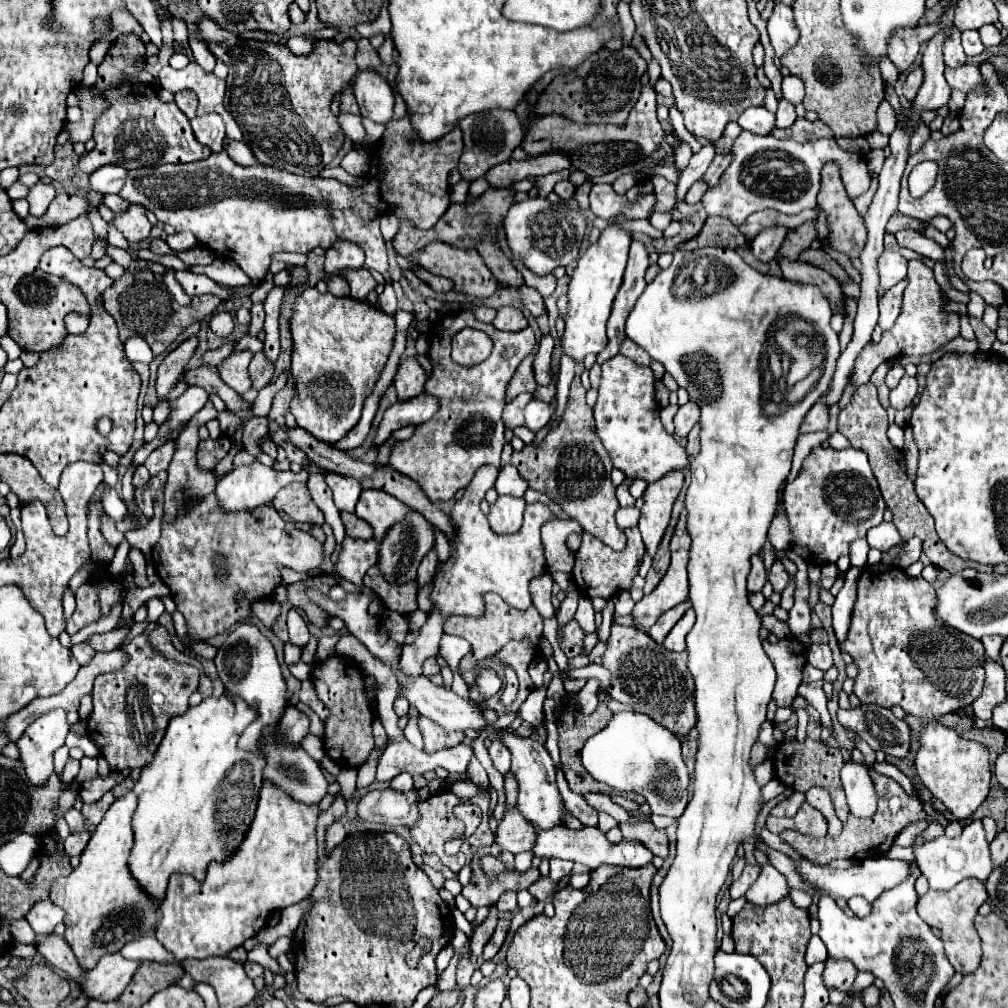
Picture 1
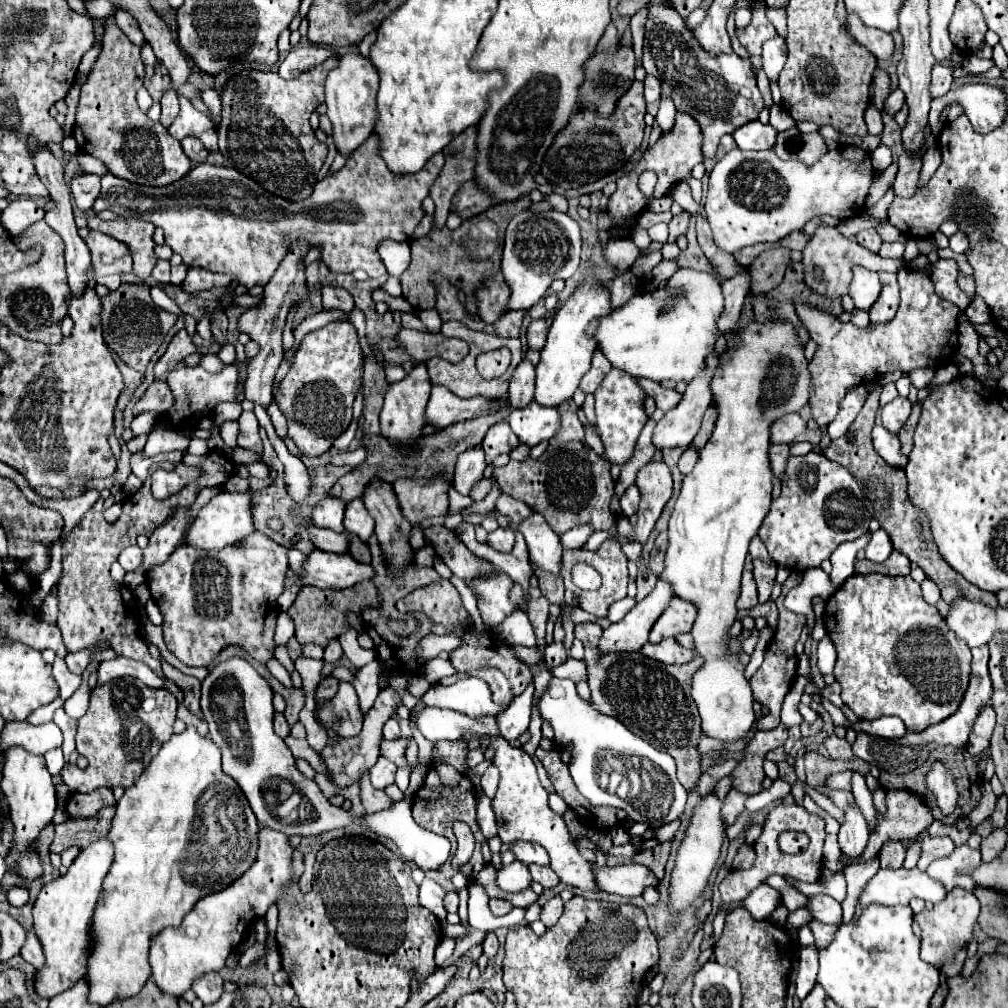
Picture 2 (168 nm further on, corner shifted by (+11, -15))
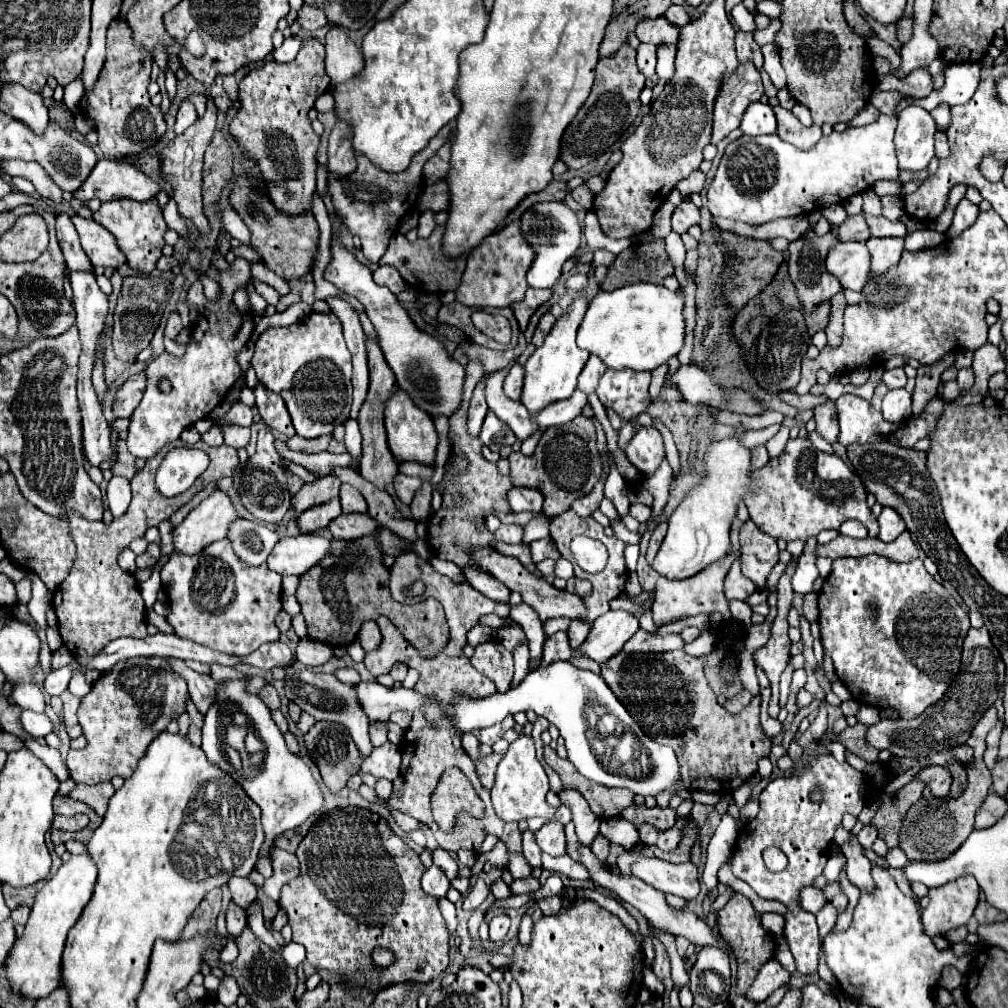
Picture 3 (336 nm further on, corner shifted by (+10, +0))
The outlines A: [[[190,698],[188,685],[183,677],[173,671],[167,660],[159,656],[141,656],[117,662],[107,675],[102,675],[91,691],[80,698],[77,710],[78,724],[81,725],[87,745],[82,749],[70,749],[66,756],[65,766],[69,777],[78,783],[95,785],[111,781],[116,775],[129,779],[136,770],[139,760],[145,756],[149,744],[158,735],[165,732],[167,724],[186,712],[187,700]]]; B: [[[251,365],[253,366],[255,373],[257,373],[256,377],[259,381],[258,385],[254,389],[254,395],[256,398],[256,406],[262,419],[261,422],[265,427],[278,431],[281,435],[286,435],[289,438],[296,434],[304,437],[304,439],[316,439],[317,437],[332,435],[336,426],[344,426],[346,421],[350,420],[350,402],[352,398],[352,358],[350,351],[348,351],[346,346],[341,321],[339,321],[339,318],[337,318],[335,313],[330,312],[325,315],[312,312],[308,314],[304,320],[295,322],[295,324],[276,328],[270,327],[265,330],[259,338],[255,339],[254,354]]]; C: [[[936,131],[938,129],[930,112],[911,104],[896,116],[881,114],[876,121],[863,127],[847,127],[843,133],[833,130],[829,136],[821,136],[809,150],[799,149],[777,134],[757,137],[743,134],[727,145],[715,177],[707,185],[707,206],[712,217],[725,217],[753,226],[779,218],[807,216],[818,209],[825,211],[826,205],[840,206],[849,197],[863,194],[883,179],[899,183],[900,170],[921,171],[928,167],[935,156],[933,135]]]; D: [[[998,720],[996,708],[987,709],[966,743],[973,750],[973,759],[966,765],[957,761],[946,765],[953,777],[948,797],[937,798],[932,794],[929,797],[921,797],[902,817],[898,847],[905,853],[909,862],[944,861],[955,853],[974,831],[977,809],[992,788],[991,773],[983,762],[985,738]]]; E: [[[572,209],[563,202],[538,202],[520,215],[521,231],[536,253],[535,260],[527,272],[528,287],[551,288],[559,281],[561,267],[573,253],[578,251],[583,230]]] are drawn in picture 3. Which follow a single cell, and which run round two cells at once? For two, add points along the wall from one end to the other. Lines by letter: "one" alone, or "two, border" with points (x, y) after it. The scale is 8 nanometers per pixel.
A: one
B: two, border (259, 382), (281, 397), (296, 433)
C: two, border (896, 116), (892, 143), (899, 170)
D: two, border (966, 765), (964, 767), (965, 786), (958, 795), (947, 797)
E: one

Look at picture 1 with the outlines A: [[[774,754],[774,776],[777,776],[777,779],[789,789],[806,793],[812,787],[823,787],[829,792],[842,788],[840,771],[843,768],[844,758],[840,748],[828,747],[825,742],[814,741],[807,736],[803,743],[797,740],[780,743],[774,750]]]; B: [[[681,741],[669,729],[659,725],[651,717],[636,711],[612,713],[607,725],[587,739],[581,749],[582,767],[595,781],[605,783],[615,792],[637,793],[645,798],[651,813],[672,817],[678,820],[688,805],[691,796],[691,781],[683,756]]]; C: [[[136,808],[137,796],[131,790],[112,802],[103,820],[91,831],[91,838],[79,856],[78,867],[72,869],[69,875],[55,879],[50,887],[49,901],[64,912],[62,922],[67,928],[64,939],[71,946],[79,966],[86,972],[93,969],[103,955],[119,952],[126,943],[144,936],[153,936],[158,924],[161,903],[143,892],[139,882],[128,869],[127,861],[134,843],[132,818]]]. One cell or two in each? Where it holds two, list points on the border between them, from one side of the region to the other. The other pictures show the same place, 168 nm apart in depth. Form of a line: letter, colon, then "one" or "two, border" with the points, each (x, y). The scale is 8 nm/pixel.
A: one
B: one
C: one

